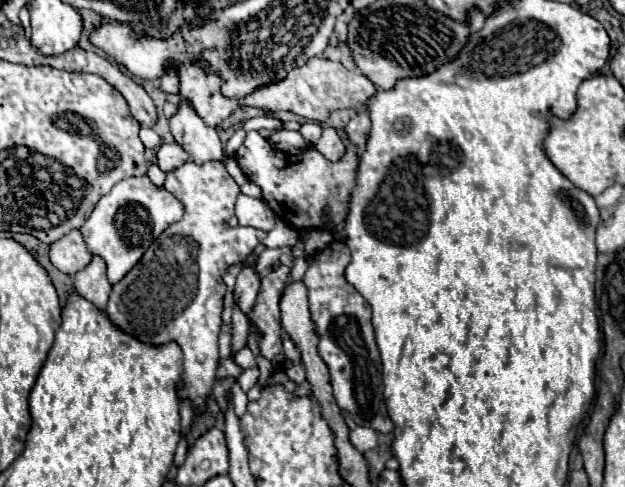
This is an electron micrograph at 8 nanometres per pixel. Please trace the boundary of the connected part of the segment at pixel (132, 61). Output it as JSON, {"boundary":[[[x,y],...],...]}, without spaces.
{"boundary":[[[105,23],[91,35],[91,41],[93,45],[101,47],[105,53],[115,57],[119,63],[123,63],[129,69],[129,73],[133,73],[135,77],[143,77],[143,79],[161,77],[165,73],[167,63],[171,59],[177,59],[177,61],[183,59],[183,51],[187,51],[187,39],[183,39],[183,27],[167,39],[149,39],[149,37],[133,35],[127,25]]]}

